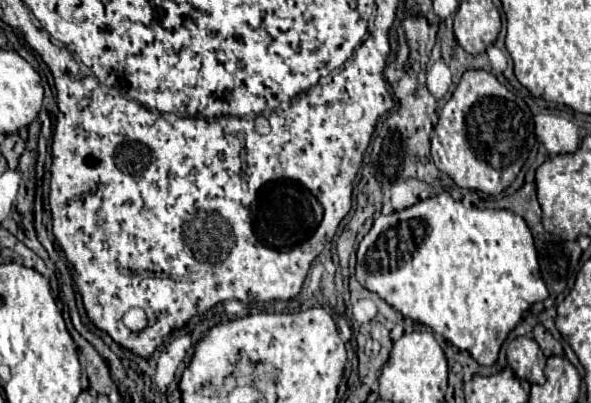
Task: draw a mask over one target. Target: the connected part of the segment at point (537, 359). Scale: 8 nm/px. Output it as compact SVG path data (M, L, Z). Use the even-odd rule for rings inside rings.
M515 337L507 347L507 361L517 377L537 385L545 383L543 377L545 361L539 345L531 337Z

